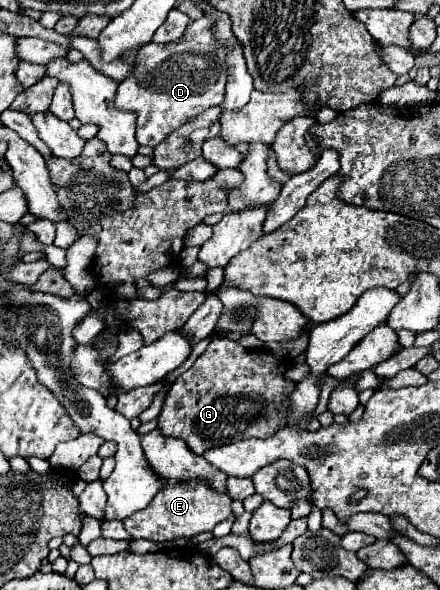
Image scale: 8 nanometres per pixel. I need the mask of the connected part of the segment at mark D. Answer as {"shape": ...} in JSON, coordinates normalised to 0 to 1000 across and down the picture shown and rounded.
{"shape":[[[461,27],[425,44],[425,54],[411,68],[380,75],[339,71],[334,78],[316,81],[316,92],[307,98],[307,122],[284,139],[270,142],[261,180],[311,193],[311,227],[307,227],[311,241],[320,247],[348,251],[361,241],[370,241],[393,220],[416,214],[430,200],[457,193],[480,180],[498,180],[511,163],[511,142],[516,142],[516,105],[507,98],[507,85],[498,85],[498,71],[489,71],[480,51],[480,31]]]}

